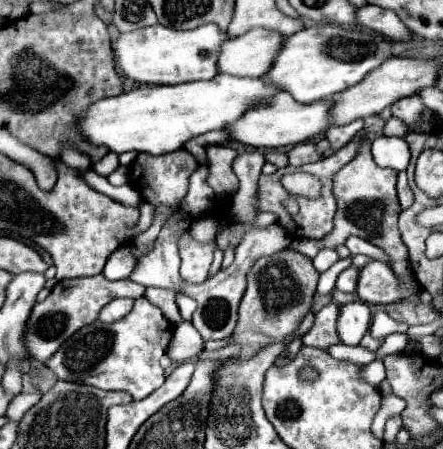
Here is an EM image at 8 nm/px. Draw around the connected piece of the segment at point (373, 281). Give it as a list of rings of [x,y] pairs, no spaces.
[[[371,260],[359,270],[357,294],[367,304],[393,304],[411,292],[417,292],[417,282],[407,278],[403,284],[385,262]]]

